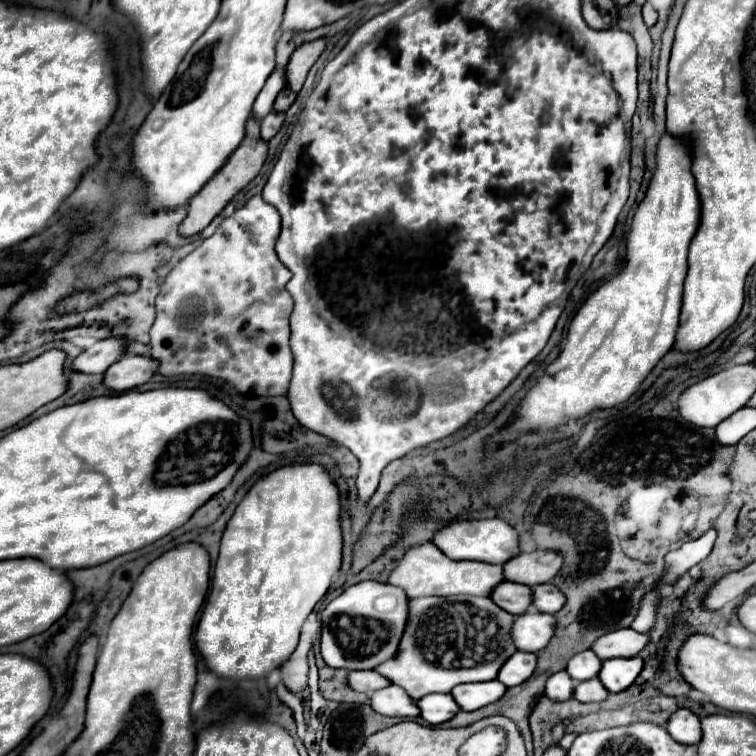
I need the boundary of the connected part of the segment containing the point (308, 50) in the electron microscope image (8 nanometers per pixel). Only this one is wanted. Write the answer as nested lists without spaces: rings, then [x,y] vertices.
[[[317,39],[317,41],[297,47],[285,67],[287,79],[303,79],[303,83],[305,83],[305,77],[307,77],[311,65],[319,59],[323,47],[325,47],[325,39]]]

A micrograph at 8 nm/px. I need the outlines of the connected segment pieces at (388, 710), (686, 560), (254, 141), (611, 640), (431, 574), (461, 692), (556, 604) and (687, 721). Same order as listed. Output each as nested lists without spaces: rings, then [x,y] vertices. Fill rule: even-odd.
[[[389,685],[373,693],[371,705],[373,709],[377,709],[377,713],[389,717],[417,717],[421,713],[417,701],[413,701],[409,693],[405,693],[405,689],[401,689],[399,685]]]
[[[709,529],[705,535],[701,535],[699,539],[687,541],[683,543],[677,551],[667,553],[665,561],[667,561],[667,573],[663,577],[663,583],[673,585],[683,573],[687,573],[693,565],[701,563],[705,557],[709,557],[709,553],[713,551],[717,539],[717,531]]]
[[[251,117],[245,125],[245,137],[241,141],[241,145],[237,147],[237,151],[231,153],[231,157],[227,159],[227,163],[215,173],[215,177],[191,199],[189,203],[189,213],[187,217],[183,219],[183,223],[179,225],[179,235],[183,237],[191,237],[191,235],[197,235],[199,231],[203,231],[215,215],[219,215],[223,211],[223,207],[251,181],[257,177],[257,173],[261,171],[263,167],[263,161],[267,157],[267,143],[261,141],[259,137],[259,123]]]
[[[617,629],[617,631],[601,637],[601,641],[597,641],[597,645],[593,645],[593,651],[603,661],[615,659],[615,657],[631,659],[631,657],[637,657],[645,649],[647,643],[649,643],[649,637],[635,629]]]
[[[425,543],[417,549],[411,549],[405,553],[397,569],[393,569],[389,583],[405,589],[409,599],[415,597],[449,597],[449,595],[479,595],[479,597],[489,597],[491,591],[505,581],[503,575],[503,565],[489,565],[489,563],[479,563],[479,561],[453,561],[449,559],[439,547],[433,543]]]
[[[497,679],[485,681],[485,683],[457,685],[457,689],[451,691],[451,695],[457,699],[457,703],[459,703],[459,707],[463,711],[481,709],[481,707],[485,707],[489,703],[499,701],[505,693],[507,693],[507,687]]]
[[[553,583],[533,587],[533,607],[541,613],[553,615],[553,613],[563,609],[565,601],[567,601],[567,597]]]
[[[677,709],[677,713],[673,713],[673,717],[669,719],[665,729],[677,743],[695,743],[697,745],[703,735],[699,717],[693,715],[689,709]]]

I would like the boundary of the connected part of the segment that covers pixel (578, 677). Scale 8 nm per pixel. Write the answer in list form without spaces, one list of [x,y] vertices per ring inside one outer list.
[[[583,651],[583,653],[577,653],[575,657],[571,657],[569,665],[567,665],[567,673],[577,681],[589,681],[589,679],[595,679],[601,671],[601,659],[593,653],[593,651]]]

